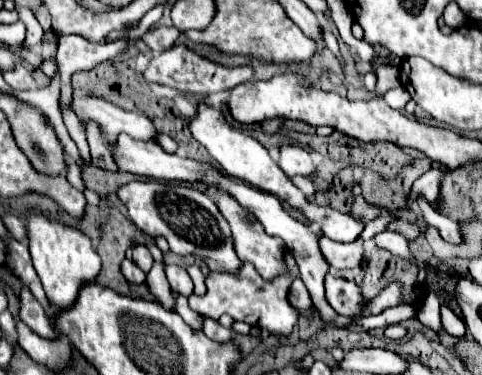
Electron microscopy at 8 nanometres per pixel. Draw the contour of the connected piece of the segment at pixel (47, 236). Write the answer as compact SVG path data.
M27 209L25 227L33 267L43 283L47 299L59 309L69 307L77 297L79 287L97 279L97 273L101 269L101 257L97 257L97 251L85 233L75 227L47 219L45 213L39 209Z

